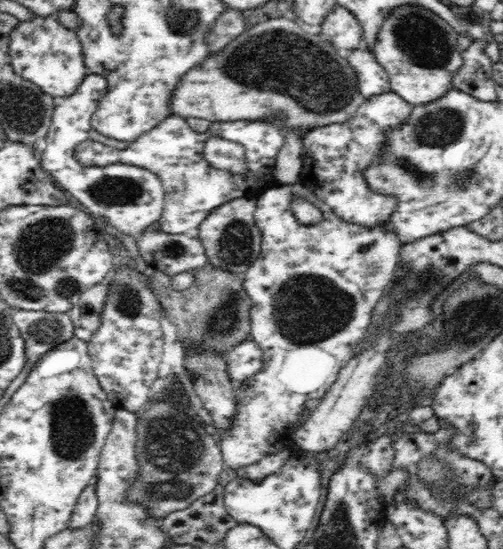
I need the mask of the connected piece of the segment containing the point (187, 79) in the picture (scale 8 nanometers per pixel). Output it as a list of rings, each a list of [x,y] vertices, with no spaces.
[[[284,16],[277,18],[262,19],[262,21],[246,29],[243,33],[240,33],[228,46],[224,46],[222,50],[218,52],[209,52],[208,56],[194,68],[190,68],[188,72],[184,72],[178,80],[178,84],[170,90],[170,115],[178,116],[182,119],[188,118],[200,118],[208,120],[211,123],[221,122],[228,123],[234,121],[258,121],[260,119],[270,119],[274,117],[274,114],[280,114],[280,116],[286,116],[286,126],[288,129],[292,128],[290,132],[300,132],[316,129],[317,127],[324,127],[330,124],[344,124],[355,116],[355,112],[358,111],[360,104],[364,103],[365,96],[360,92],[358,86],[358,79],[356,78],[356,72],[350,67],[349,62],[344,58],[343,54],[333,52],[333,48],[326,41],[320,39],[320,36],[316,34],[309,34],[306,30],[302,30],[296,22],[290,20]]]

